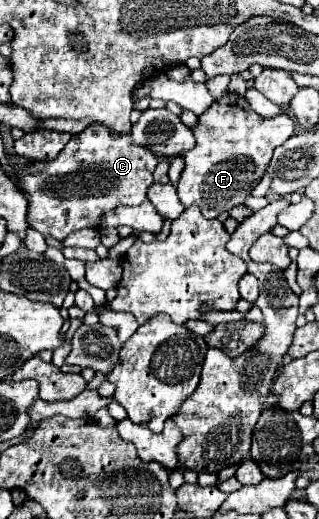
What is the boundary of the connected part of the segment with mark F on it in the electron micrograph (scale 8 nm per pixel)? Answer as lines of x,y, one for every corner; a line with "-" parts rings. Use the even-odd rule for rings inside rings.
226,94
222,100
214,100
212,106
198,116
192,134
196,146
186,154
180,154
186,166
176,186
178,198
184,206
198,204
206,218
218,218
218,214
228,212
232,206
244,204
246,196
250,196
262,180
274,148
294,134
294,122
286,112
264,118
244,104
242,96

